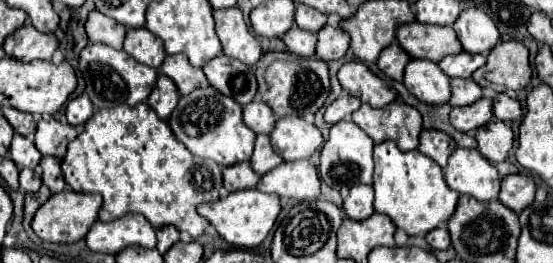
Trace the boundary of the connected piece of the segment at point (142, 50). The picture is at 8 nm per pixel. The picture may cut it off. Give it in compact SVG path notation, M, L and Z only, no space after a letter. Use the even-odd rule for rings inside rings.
M146 27L128 29L126 41L124 41L124 51L128 55L132 55L138 63L144 63L154 69L158 69L166 57L160 37L150 33Z

